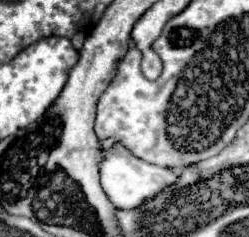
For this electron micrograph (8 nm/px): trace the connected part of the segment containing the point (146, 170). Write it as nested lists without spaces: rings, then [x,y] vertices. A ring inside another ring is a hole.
[[[113,146],[107,152],[99,150],[99,156],[101,156],[101,162],[99,162],[101,186],[103,186],[105,194],[109,196],[109,200],[119,210],[139,208],[139,204],[145,204],[147,200],[153,200],[155,196],[159,196],[159,192],[163,192],[163,188],[169,188],[171,184],[175,184],[175,180],[179,180],[179,176],[173,170],[155,166],[155,164],[149,164],[149,162],[143,162],[143,160],[135,158],[123,146]]]

